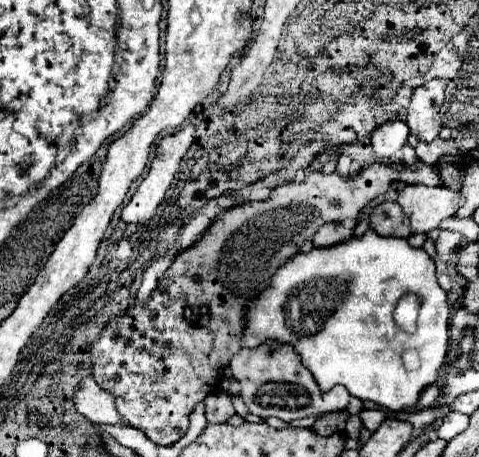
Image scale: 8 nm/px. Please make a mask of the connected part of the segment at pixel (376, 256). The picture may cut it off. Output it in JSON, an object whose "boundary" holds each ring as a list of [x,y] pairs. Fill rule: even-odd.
{"boundary":[[[368,229],[362,239],[350,239],[330,249],[314,247],[310,253],[298,253],[294,261],[282,265],[268,283],[270,287],[260,293],[260,297],[254,299],[248,307],[244,347],[260,345],[266,339],[292,343],[322,391],[332,389],[334,385],[344,385],[352,397],[370,399],[376,405],[392,411],[416,407],[422,391],[438,381],[448,355],[450,303],[446,299],[446,291],[436,279],[434,261],[424,249],[414,249],[406,239],[382,237]],[[408,291],[422,299],[418,331],[410,335],[400,331],[392,319],[392,311],[398,299]],[[406,349],[418,349],[420,367],[416,371],[406,371],[402,363],[402,353]]]}

